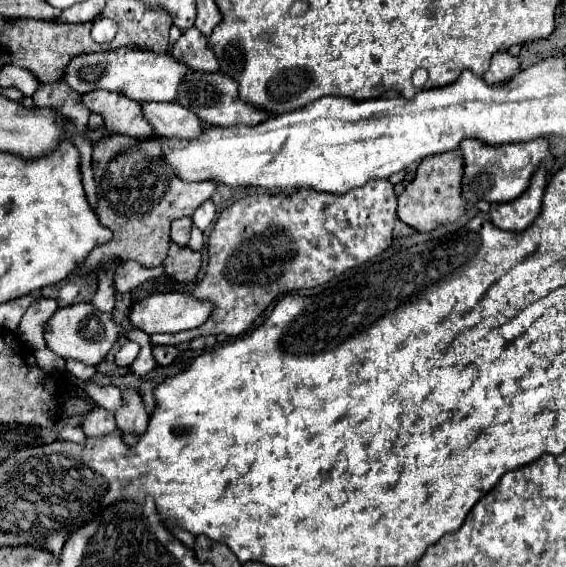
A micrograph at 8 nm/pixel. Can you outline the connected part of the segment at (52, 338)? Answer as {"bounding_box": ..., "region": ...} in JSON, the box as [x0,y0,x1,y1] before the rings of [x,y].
{"bounding_box":[44,304,150,366],"region":[[[72,304],[66,308],[58,308],[54,312],[54,316],[44,324],[44,340],[46,346],[60,358],[64,360],[78,360],[82,364],[88,366],[96,366],[98,362],[102,362],[102,358],[108,354],[108,350],[112,348],[114,340],[126,334],[132,342],[138,342],[142,346],[142,352],[150,354],[150,336],[146,332],[138,332],[136,328],[128,328],[128,330],[120,330],[112,316],[96,310],[92,304]]]}

